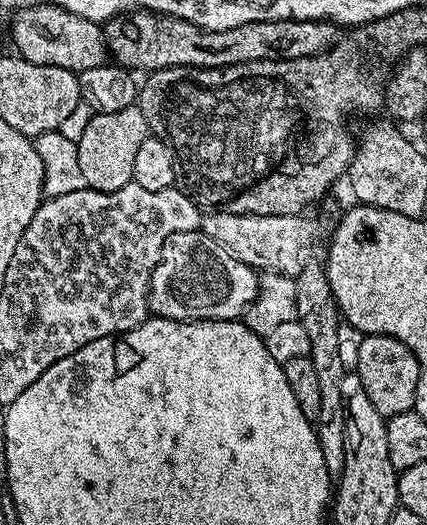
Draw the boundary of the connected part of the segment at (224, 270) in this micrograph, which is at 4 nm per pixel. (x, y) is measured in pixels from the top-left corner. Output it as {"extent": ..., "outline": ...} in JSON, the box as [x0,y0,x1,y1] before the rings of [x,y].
{"extent":[151,230,261,320],"outline":[[[202,230],[198,232],[178,232],[165,242],[161,250],[159,264],[151,276],[151,303],[156,317],[165,320],[238,320],[243,316],[239,308],[245,309],[254,305],[259,298],[261,276],[256,269],[241,262],[229,250],[225,250],[213,238],[209,238]]]}

